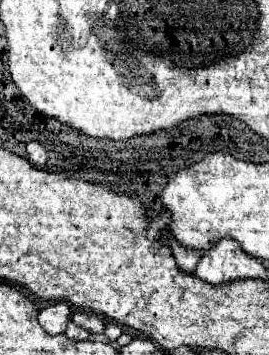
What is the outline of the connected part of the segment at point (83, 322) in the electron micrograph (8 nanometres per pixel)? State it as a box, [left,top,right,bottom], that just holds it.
[71,312,105,333]

